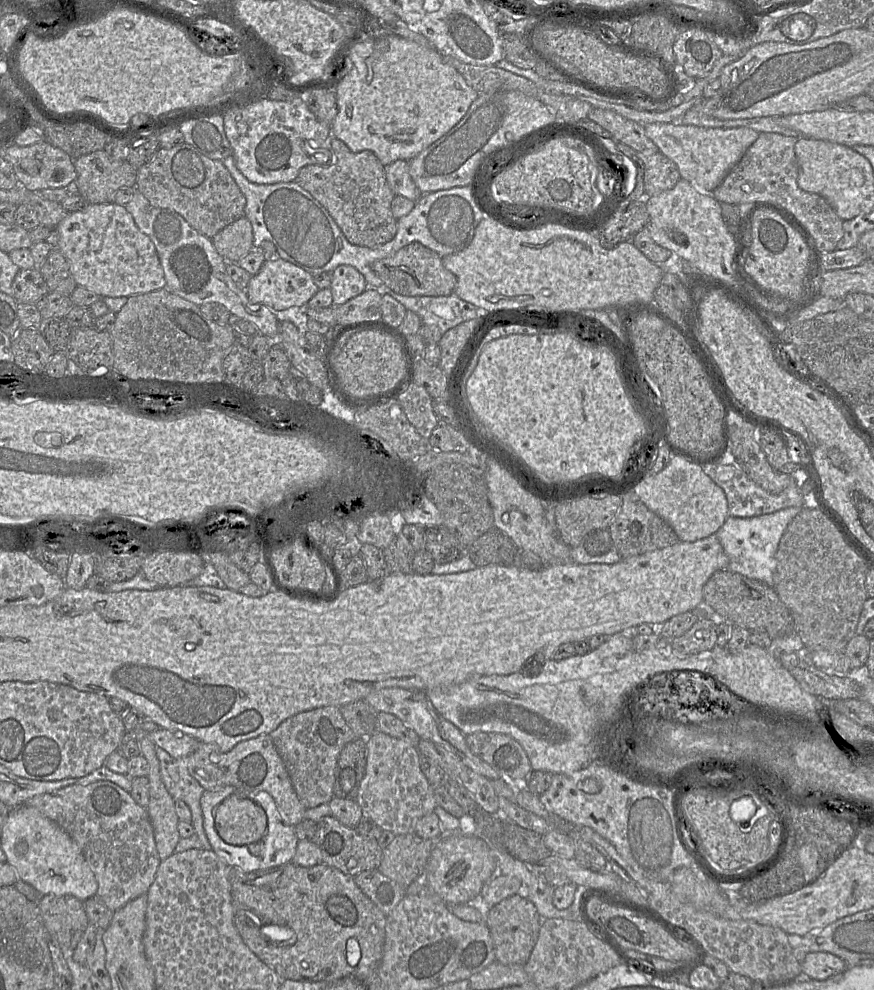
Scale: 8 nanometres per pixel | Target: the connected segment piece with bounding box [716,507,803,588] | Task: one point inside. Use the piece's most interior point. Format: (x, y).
(750, 544)

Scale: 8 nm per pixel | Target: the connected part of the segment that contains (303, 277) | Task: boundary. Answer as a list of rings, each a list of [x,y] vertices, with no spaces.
[[[271,258],[251,277],[246,294],[253,303],[262,304],[274,312],[283,312],[290,307],[305,308],[318,290],[309,272],[284,259]]]

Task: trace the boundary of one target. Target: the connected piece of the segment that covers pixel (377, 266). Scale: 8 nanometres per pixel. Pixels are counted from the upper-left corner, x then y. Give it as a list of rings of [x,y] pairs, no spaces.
[[[412,242],[394,255],[373,262],[372,270],[386,287],[404,296],[448,296],[454,293],[457,283],[456,276],[444,267],[442,257],[419,242]]]

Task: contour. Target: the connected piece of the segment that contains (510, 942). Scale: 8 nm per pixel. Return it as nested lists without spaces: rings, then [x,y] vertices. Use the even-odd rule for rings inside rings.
[[[519,894],[505,898],[490,909],[486,909],[485,924],[493,940],[495,960],[506,965],[524,965],[537,942],[542,920],[535,905],[527,897]]]

